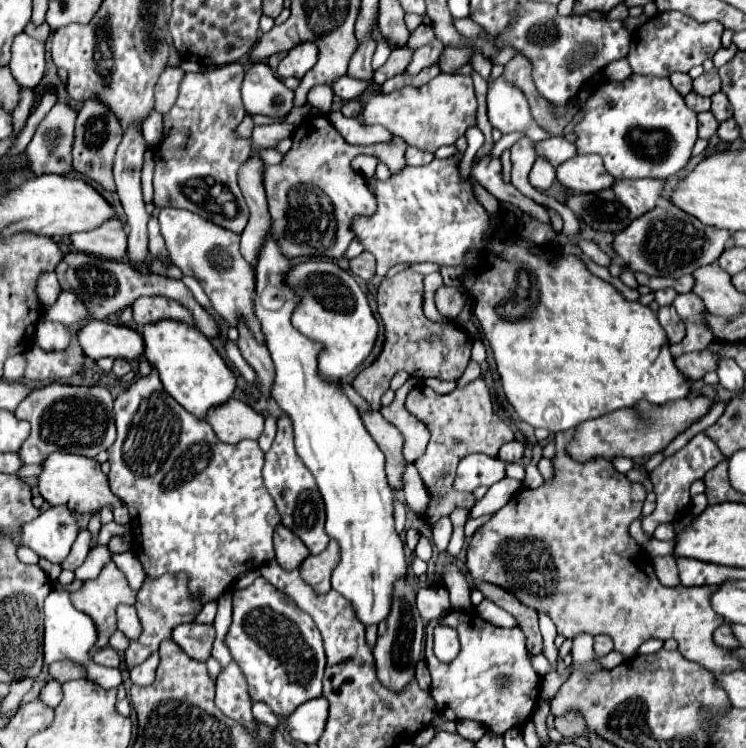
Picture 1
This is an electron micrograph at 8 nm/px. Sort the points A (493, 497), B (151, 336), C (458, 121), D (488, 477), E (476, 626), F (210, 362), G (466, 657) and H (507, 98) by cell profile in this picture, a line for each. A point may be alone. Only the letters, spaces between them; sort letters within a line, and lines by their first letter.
A
B F
C
D
E G
H

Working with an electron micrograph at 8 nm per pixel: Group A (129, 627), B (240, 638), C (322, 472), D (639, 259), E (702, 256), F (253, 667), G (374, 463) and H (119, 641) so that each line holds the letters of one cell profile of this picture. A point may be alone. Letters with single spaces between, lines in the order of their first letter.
A
B F
C G
D E
H

